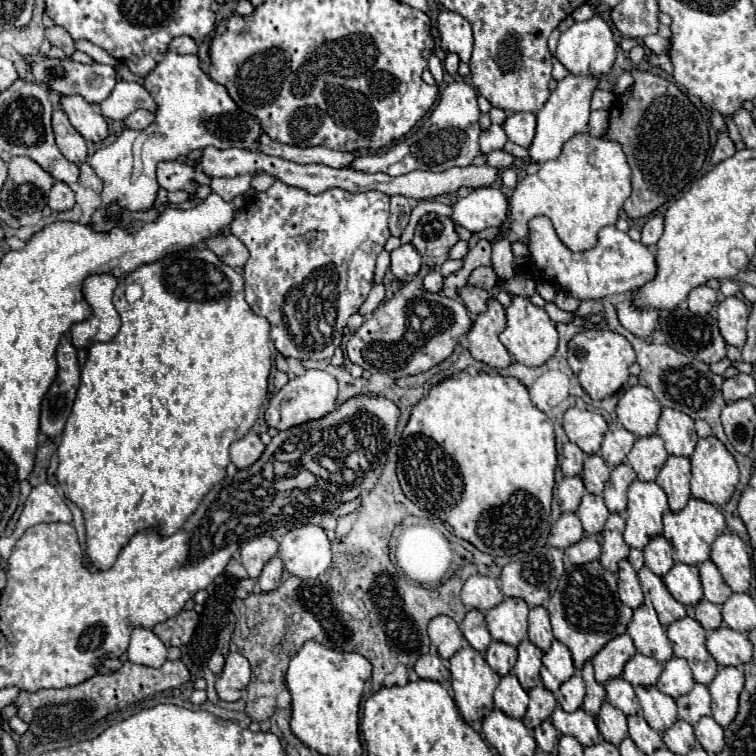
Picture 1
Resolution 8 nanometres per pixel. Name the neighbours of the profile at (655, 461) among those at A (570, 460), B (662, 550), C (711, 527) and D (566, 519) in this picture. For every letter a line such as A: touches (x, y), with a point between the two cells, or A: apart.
A: apart
B: apart
C: apart
D: apart

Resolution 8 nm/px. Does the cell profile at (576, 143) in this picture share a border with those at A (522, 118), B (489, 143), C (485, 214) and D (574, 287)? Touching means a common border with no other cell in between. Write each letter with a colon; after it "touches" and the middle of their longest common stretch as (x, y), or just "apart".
A: apart
B: apart
C: touches (509, 208)
D: touches (558, 235)

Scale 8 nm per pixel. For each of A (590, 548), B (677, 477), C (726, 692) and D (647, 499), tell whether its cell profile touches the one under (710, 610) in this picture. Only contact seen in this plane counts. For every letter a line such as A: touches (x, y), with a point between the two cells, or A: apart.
A: apart
B: apart
C: apart
D: apart

